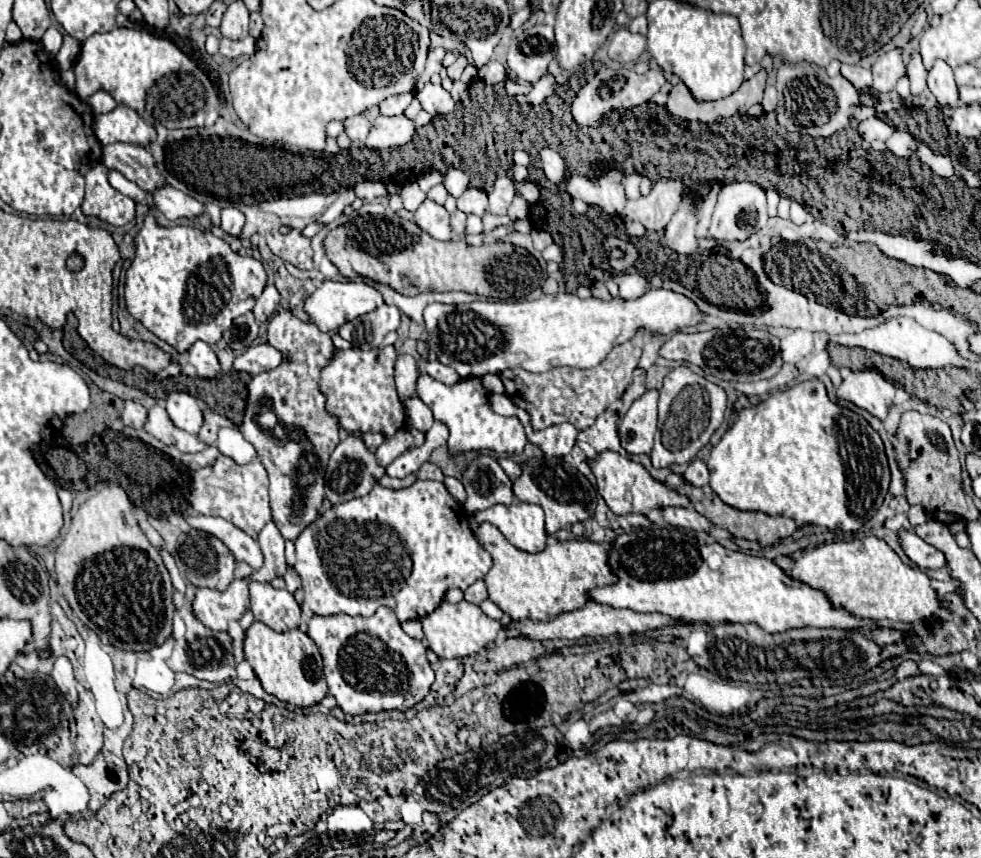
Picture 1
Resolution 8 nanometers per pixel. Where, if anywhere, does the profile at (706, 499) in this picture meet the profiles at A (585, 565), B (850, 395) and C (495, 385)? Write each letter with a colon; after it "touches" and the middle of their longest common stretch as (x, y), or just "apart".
A: apart
B: apart
C: apart

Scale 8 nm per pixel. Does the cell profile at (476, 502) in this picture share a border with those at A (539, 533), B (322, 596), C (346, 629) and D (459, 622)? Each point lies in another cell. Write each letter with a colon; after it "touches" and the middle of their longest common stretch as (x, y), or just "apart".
A: touches (492, 505)
B: touches (465, 510)
C: apart
D: apart

